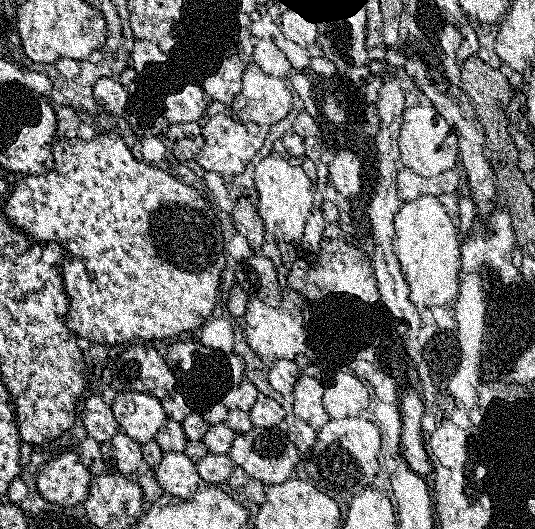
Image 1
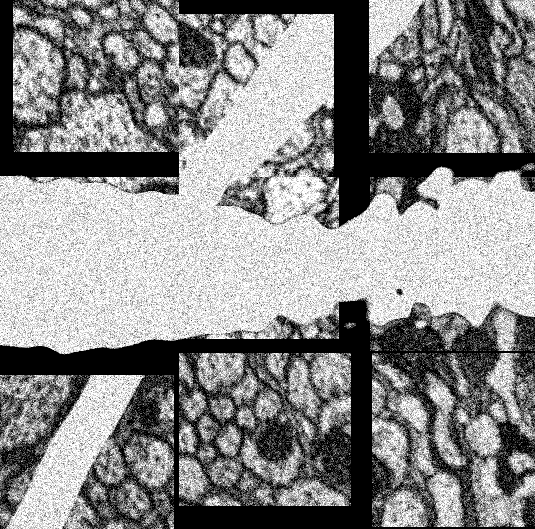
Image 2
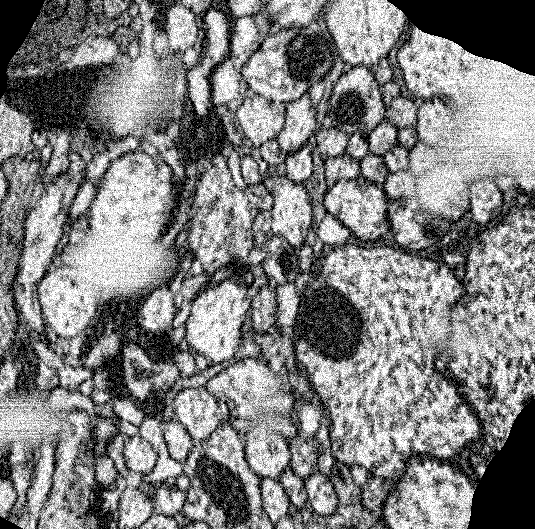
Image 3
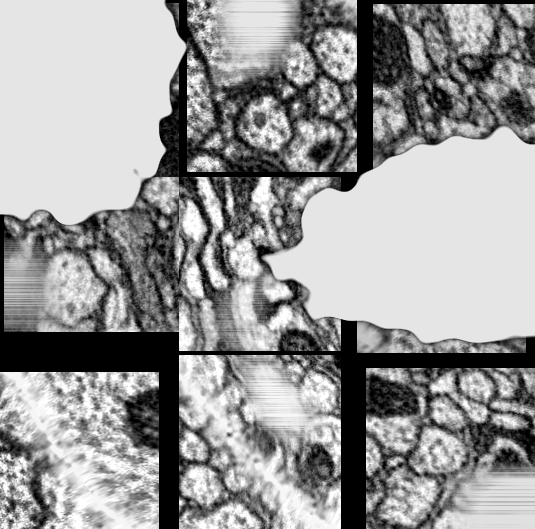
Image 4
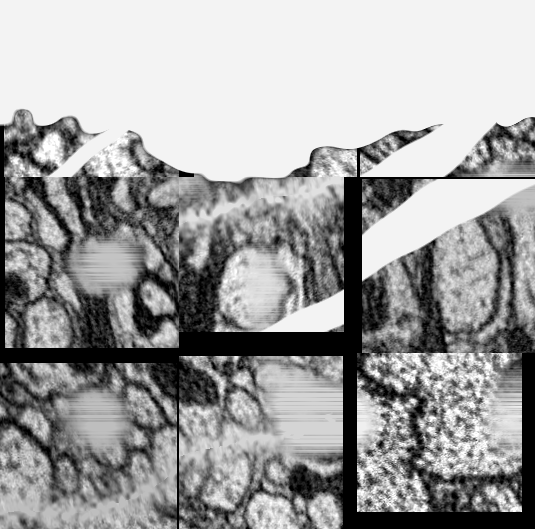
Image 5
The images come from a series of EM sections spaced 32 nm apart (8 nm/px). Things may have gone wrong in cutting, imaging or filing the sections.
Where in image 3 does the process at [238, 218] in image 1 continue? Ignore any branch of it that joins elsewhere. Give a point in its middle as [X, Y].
[263, 313]

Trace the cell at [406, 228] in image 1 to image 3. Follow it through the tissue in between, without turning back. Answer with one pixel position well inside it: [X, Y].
[131, 210]

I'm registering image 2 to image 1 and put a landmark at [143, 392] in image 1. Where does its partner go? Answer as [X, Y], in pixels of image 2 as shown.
[157, 438]

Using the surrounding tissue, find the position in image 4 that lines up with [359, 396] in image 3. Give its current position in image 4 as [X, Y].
[95, 378]

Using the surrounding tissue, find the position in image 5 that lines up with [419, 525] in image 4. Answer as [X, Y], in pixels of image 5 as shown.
[234, 510]

